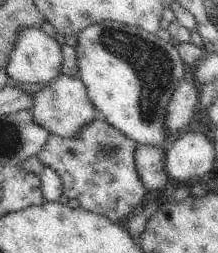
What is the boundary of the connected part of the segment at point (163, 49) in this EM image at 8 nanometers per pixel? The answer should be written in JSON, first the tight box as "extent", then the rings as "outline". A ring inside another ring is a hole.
{"extent":[77,20,187,149],"outline":[[[113,20],[86,27],[77,36],[77,77],[85,84],[87,97],[93,102],[99,115],[139,145],[159,145],[167,149],[173,138],[166,134],[164,128],[166,107],[179,84],[178,78],[187,75],[187,65],[178,54],[176,43],[165,41],[142,27]]]}

